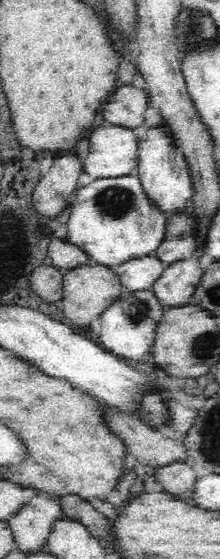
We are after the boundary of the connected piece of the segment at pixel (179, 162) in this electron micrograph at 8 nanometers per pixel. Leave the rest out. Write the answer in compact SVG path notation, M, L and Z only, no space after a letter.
M164 123L160 127L150 127L144 133L138 148L138 171L139 178L144 191L150 200L160 210L168 212L166 234L160 245L154 251L154 257L160 259L166 266L174 261L189 259L199 253L198 215L194 214L194 195L189 165L181 146L173 138L173 133L168 125Z

